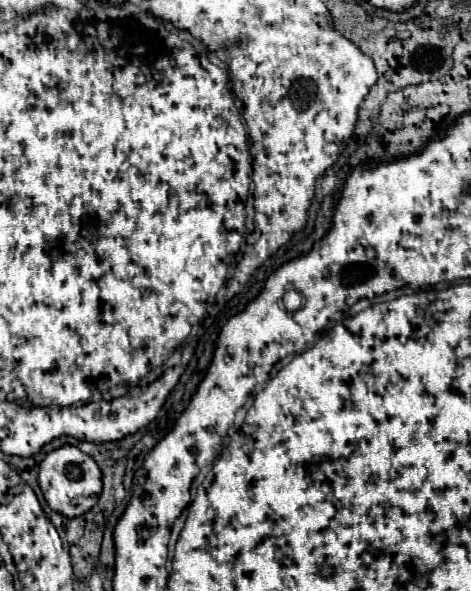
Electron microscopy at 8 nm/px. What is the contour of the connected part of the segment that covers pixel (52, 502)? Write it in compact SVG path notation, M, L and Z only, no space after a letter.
M64 445L64 447L48 453L46 459L40 463L38 485L52 511L56 511L64 517L80 517L96 505L96 501L102 493L102 473L92 457L82 453L78 447Z

